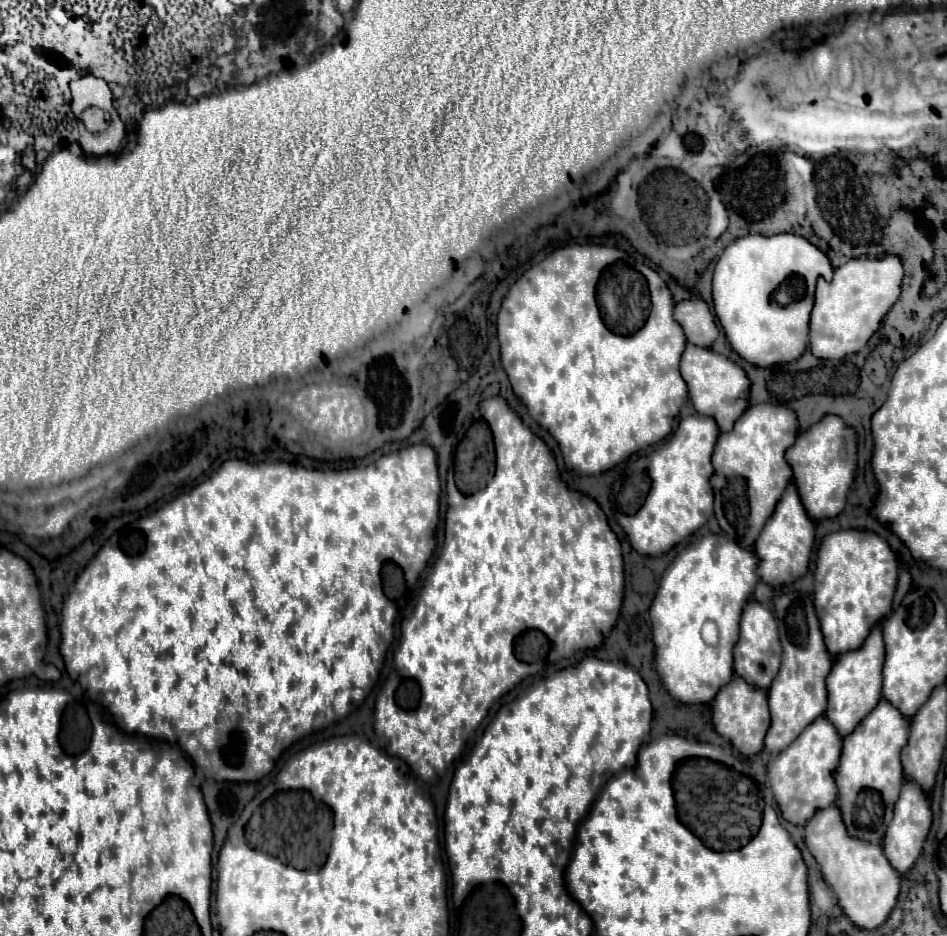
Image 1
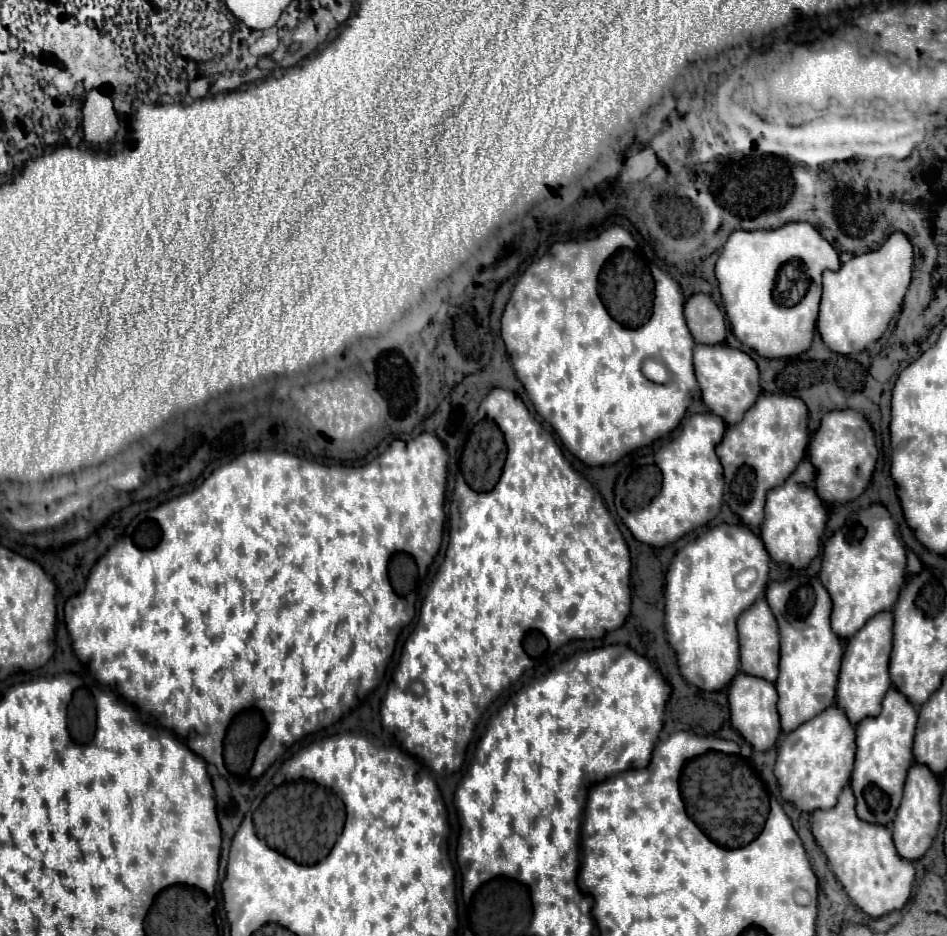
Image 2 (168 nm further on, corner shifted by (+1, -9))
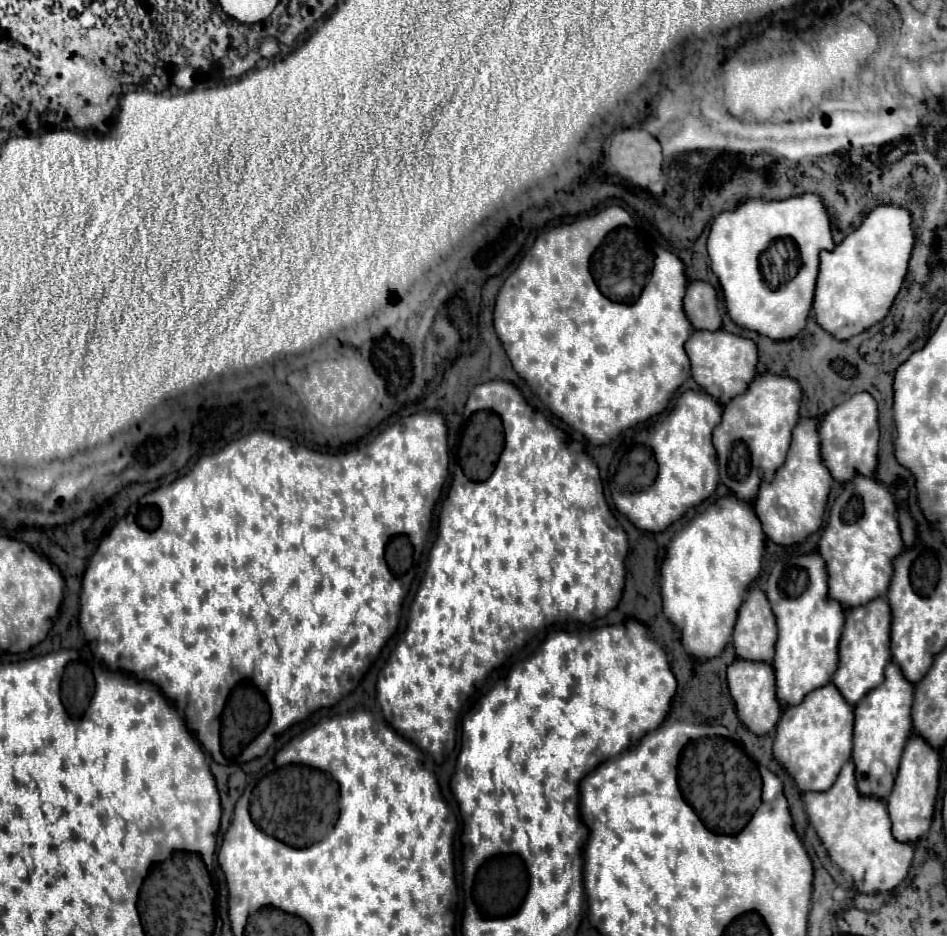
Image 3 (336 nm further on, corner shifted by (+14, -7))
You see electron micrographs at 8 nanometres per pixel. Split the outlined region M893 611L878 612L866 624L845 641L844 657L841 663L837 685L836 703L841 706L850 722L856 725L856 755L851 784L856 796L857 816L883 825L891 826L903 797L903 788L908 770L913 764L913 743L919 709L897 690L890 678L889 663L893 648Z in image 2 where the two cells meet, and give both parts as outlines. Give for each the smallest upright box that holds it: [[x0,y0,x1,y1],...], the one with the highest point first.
[[836,611,893,725],[851,685,919,826]]

